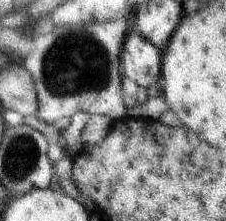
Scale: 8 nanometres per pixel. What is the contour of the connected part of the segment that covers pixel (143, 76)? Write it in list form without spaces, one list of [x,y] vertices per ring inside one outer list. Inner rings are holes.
[[[129,31],[120,58],[120,71],[131,82],[147,89],[160,86],[161,51],[139,32]]]

